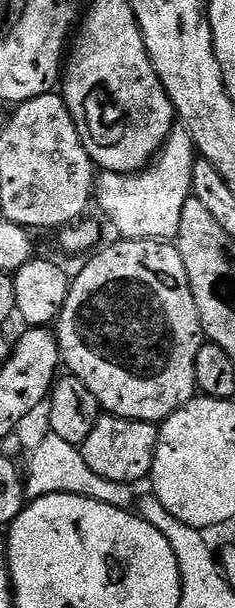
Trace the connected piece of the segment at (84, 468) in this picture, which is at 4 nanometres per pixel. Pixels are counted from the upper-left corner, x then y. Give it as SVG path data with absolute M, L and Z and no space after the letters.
M50 434L39 448L30 453L29 458L31 460L29 470L27 469L25 487L30 499L55 493L71 493L74 496L89 497L93 501L105 502L114 509L132 511L136 505L137 494L132 485L109 482L108 479L101 478L85 462L82 451L76 445L65 442L63 438Z

